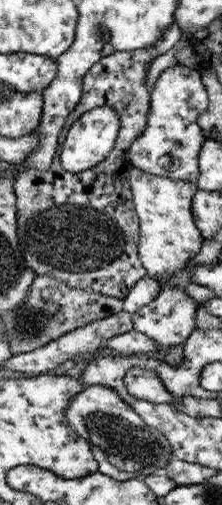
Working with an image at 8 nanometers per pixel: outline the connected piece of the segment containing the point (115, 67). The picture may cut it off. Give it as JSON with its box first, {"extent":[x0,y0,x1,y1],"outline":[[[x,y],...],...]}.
{"extent":[59,26,181,150],"outline":[[[174,26],[170,32],[167,32],[166,36],[163,36],[162,40],[153,44],[151,48],[113,52],[113,54],[102,59],[98,64],[95,64],[87,72],[82,84],[84,89],[82,102],[78,104],[77,108],[74,108],[69,119],[65,120],[65,125],[59,134],[59,144],[65,142],[73,122],[76,122],[84,112],[99,106],[110,106],[111,108],[119,108],[119,114],[125,116],[125,148],[129,150],[135,139],[145,131],[145,126],[147,125],[150,92],[153,86],[146,86],[146,78],[149,70],[151,70],[151,64],[155,62],[155,58],[159,58],[161,54],[171,50],[180,39],[181,34],[181,29],[178,26]]]}

